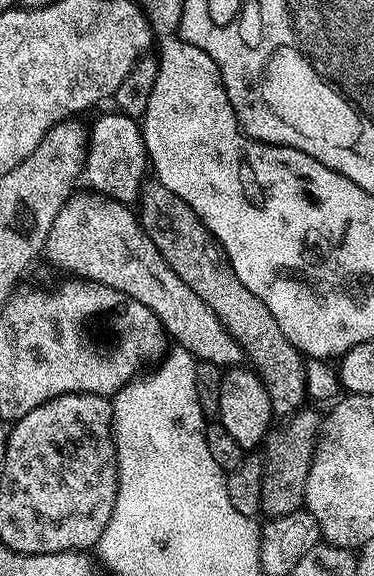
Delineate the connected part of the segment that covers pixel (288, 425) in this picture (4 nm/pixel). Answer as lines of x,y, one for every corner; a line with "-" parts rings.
307,411
292,412
282,422
267,429
267,438
261,445
261,512
264,517
274,518
293,514
304,507
309,466
315,457
315,443
319,441
321,431
321,416

